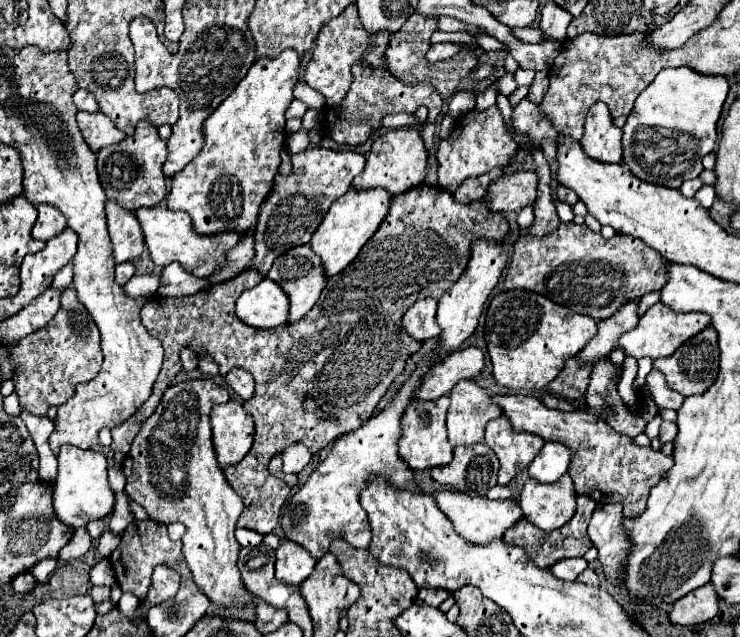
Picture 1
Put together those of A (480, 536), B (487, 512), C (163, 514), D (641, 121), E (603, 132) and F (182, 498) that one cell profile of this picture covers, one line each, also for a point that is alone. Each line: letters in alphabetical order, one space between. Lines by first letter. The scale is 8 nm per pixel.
A B
C F
D
E

